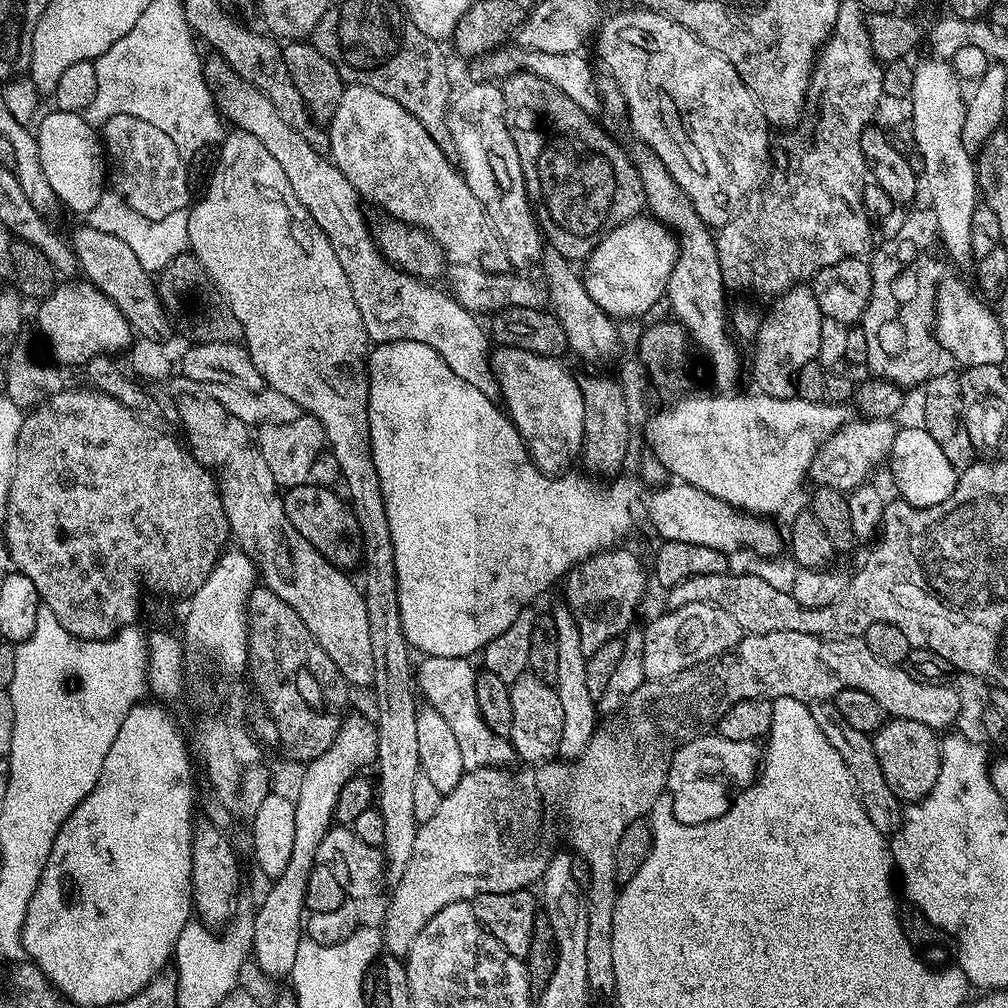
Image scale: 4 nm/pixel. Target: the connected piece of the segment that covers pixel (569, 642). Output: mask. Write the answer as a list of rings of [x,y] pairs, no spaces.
[[[560,606],[550,612],[554,626],[558,630],[558,678],[554,685],[559,700],[562,701],[562,738],[560,739],[559,755],[571,762],[586,750],[598,727],[598,701],[590,698],[590,690],[586,687],[586,662],[580,639],[578,626],[567,606]]]

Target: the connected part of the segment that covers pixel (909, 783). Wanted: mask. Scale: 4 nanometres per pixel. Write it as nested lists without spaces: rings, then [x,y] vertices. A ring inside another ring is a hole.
[[[906,718],[885,719],[884,725],[874,733],[872,745],[874,754],[878,754],[878,766],[882,766],[886,783],[900,801],[915,802],[934,790],[940,769],[940,741],[937,729]]]

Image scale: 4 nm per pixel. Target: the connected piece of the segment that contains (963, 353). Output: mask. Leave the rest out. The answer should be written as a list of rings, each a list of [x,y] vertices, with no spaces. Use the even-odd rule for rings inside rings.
[[[941,279],[934,301],[934,331],[937,345],[944,348],[968,368],[986,366],[987,364],[1003,365],[1006,342],[1002,338],[1000,317],[983,304],[983,299],[976,299],[960,280]]]

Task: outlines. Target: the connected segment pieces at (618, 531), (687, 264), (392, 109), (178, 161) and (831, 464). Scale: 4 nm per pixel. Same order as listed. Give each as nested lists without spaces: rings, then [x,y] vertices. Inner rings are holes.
[[[399,340],[375,345],[366,357],[366,367],[368,370],[370,446],[372,447],[372,461],[378,470],[380,489],[386,506],[386,518],[390,522],[390,538],[394,544],[398,610],[404,637],[417,653],[420,651],[420,654],[424,656],[441,656],[442,658],[475,657],[475,652],[477,655],[491,640],[498,638],[498,634],[502,634],[502,630],[509,628],[510,622],[514,622],[514,618],[518,618],[518,614],[531,605],[528,604],[531,600],[538,599],[547,588],[554,587],[556,583],[557,587],[577,564],[583,564],[585,560],[591,560],[594,556],[615,549],[631,534],[632,527],[639,520],[648,519],[649,526],[660,535],[661,541],[698,542],[698,546],[710,546],[714,550],[729,554],[735,554],[739,548],[749,548],[749,553],[758,556],[774,556],[781,551],[782,532],[779,532],[774,525],[768,524],[772,522],[745,514],[732,508],[726,502],[683,482],[672,482],[672,485],[669,483],[667,486],[657,487],[653,491],[656,493],[651,496],[647,492],[649,489],[639,479],[631,480],[630,477],[624,476],[625,474],[617,475],[607,482],[597,482],[588,474],[579,476],[576,470],[569,471],[559,478],[549,474],[534,459],[524,437],[509,420],[507,411],[502,410],[501,405],[493,397],[482,394],[482,390],[470,386],[470,382],[466,382],[466,378],[458,378],[458,374],[454,374],[454,370],[450,370],[446,361],[436,353],[436,349],[426,346],[422,342]]]
[[[651,150],[643,151],[635,153],[634,163],[642,178],[647,211],[671,228],[680,241],[680,253],[670,274],[666,304],[672,307],[671,315],[690,334],[691,343],[704,351],[712,367],[712,380],[720,387],[717,389],[735,389],[732,387],[740,376],[740,352],[730,331],[730,307],[724,301],[726,289],[722,266],[718,266],[718,250],[713,233],[694,210],[690,198],[680,189],[678,182],[674,182],[670,170],[666,170],[664,163]]]
[[[350,84],[345,87],[342,98],[338,102],[338,110],[334,110],[332,119],[327,121],[328,134],[327,155],[343,176],[354,186],[357,196],[377,204],[385,213],[385,217],[400,220],[413,228],[427,232],[444,250],[445,257],[452,264],[465,264],[481,268],[487,272],[507,272],[510,265],[506,258],[506,250],[502,246],[502,238],[498,238],[490,218],[487,216],[482,202],[470,190],[470,186],[455,163],[451,164],[449,153],[444,152],[426,134],[426,126],[406,110],[406,106],[398,106],[394,98],[386,98],[386,94],[378,94],[378,90],[370,90],[370,86]]]
[[[114,114],[102,126],[102,143],[106,164],[110,169],[110,184],[138,214],[151,220],[166,218],[166,214],[185,211],[189,207],[188,166],[178,154],[178,146],[162,134],[158,126],[134,118],[134,114]]]
[[[867,418],[857,419],[857,424],[852,422],[845,423],[843,428],[836,429],[823,444],[816,450],[815,456],[812,458],[812,467],[810,469],[811,479],[816,479],[817,485],[825,488],[836,488],[839,492],[845,494],[857,488],[858,485],[865,483],[869,479],[868,476],[872,472],[875,464],[882,465],[889,459],[889,452],[894,446],[894,438],[897,432],[897,425],[892,420],[869,420]]]

